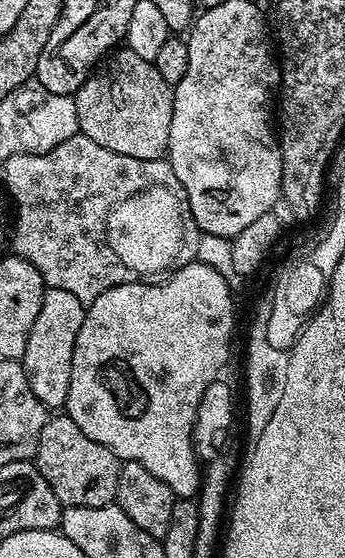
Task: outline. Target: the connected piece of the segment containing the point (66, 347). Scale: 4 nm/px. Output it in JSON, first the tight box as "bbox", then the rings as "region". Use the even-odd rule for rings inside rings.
{"bbox":[22,287,86,409],"region":[[[48,287],[44,292],[42,309],[38,309],[38,321],[34,321],[34,329],[30,329],[30,341],[26,341],[22,362],[34,393],[49,409],[63,408],[68,398],[74,345],[78,341],[78,329],[82,329],[85,310],[86,305],[78,301],[74,293]]]}

